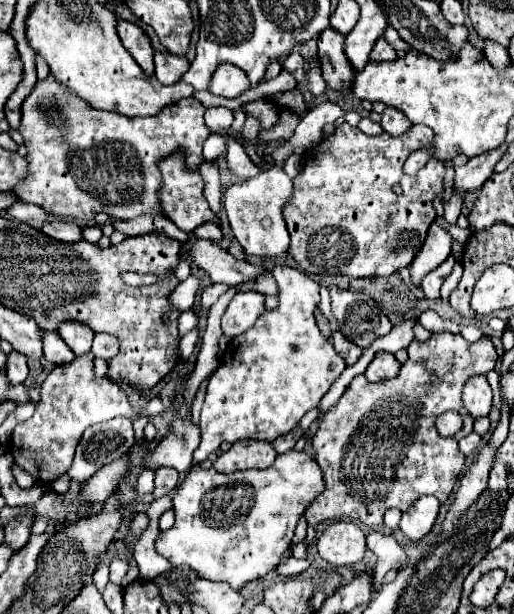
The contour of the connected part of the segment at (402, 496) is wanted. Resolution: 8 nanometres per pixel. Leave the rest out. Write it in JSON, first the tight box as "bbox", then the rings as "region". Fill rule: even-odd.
{"bbox":[304,331,498,529],"region":[[[440,331],[432,333],[432,337],[424,343],[408,345],[408,361],[400,367],[400,373],[394,379],[370,383],[364,375],[356,375],[346,387],[340,401],[328,413],[324,413],[320,427],[312,439],[314,459],[324,471],[326,489],[304,513],[308,525],[316,527],[328,519],[346,517],[348,521],[356,521],[374,529],[382,525],[384,511],[390,507],[406,511],[422,495],[434,495],[440,501],[446,501],[466,461],[466,457],[458,449],[458,441],[460,437],[472,433],[474,423],[474,417],[468,417],[468,411],[462,405],[462,387],[468,377],[494,369],[496,359],[498,353],[488,337],[476,343],[468,343],[466,339],[462,339],[462,335]],[[448,409],[458,409],[464,413],[464,427],[454,437],[442,437],[434,427],[436,417]]]}

